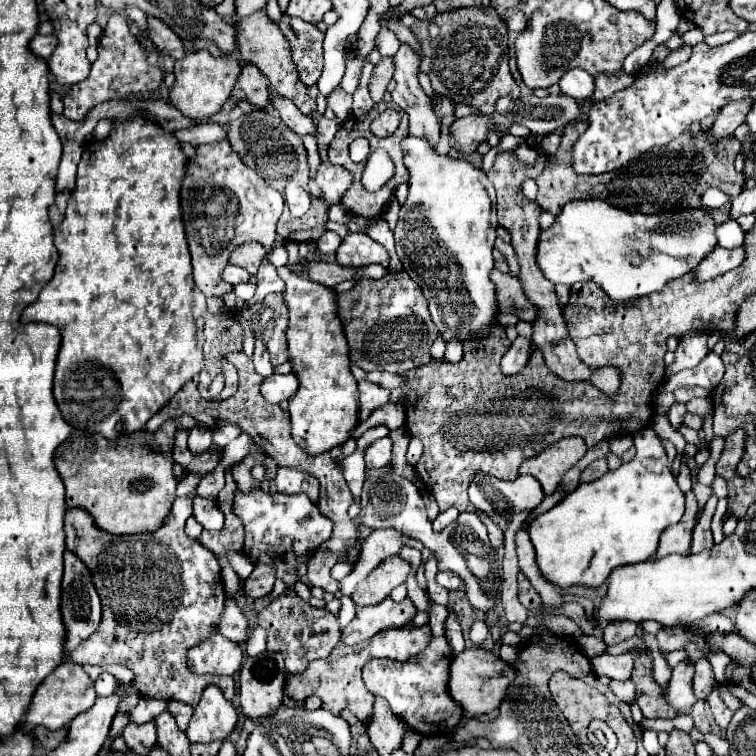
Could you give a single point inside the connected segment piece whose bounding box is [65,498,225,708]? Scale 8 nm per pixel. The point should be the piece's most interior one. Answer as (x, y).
(163, 593)

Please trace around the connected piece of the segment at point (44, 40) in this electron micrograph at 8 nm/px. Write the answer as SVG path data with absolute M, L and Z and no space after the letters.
M35 36L35 38L29 42L29 50L31 50L35 56L43 58L43 60L47 60L47 58L53 54L55 46L57 46L55 36Z

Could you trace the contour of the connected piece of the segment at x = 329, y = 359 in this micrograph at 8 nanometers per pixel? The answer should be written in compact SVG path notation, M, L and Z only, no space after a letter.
M287 266L279 268L285 282L285 302L289 306L289 362L299 378L299 390L289 400L291 438L317 456L341 446L359 424L357 418L357 380L349 370L349 346L341 320L335 312L335 294L331 288L309 278L293 274Z

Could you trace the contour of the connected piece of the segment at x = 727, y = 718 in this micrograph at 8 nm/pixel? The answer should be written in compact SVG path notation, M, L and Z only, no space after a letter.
M711 692L707 698L705 698L705 702L709 704L709 708L711 708L711 712L713 712L713 718L715 718L715 724L719 726L719 728L727 728L729 726L729 722L731 722L731 716L733 716L733 712L723 704L723 700L721 700L721 696L719 696L719 692Z

